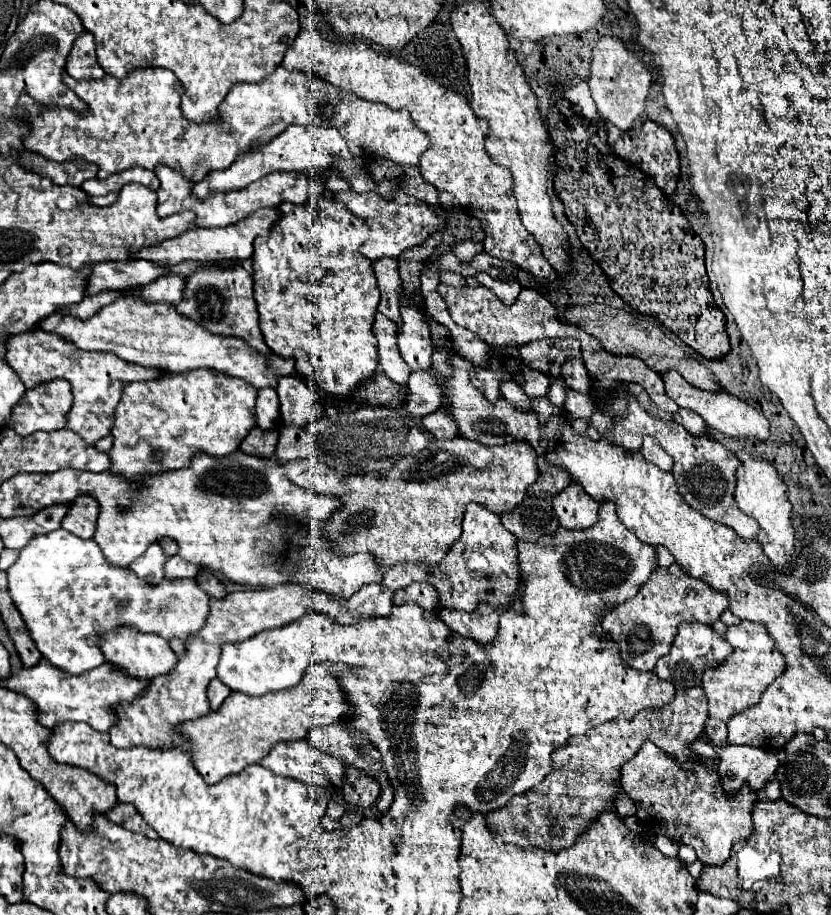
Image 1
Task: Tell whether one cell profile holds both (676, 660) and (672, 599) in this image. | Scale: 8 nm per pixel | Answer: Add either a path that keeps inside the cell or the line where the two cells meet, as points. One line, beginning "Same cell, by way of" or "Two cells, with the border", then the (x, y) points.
Two cells, with the border (655, 671), (657, 661), (671, 649), (677, 634), (677, 627), (681, 623), (697, 622), (711, 626)

